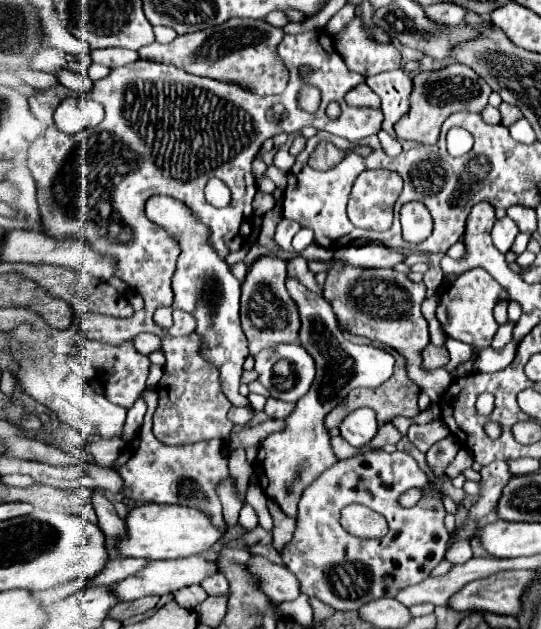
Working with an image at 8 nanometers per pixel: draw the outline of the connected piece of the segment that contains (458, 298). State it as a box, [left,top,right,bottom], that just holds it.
[436,268,508,378]

